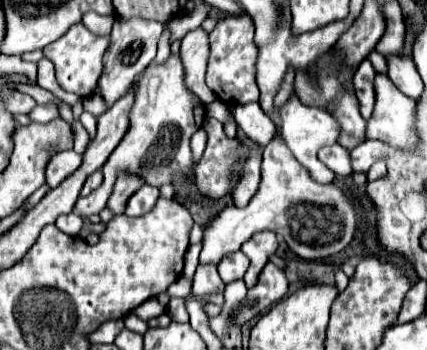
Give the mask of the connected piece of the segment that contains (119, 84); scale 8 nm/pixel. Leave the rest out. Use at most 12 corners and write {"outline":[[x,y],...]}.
{"outline":[[115,21],[97,85],[113,105],[155,59],[167,25]]}

